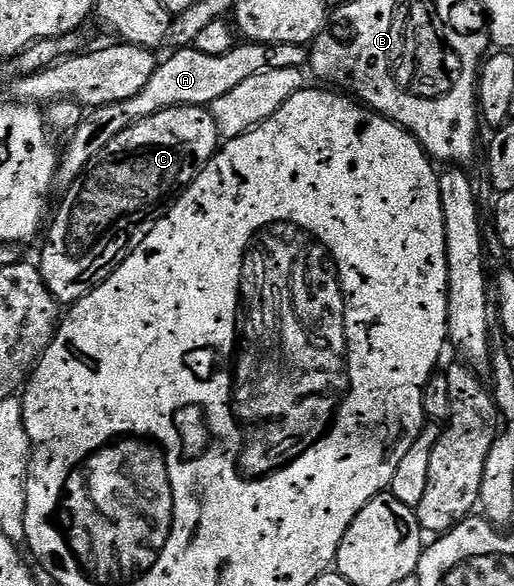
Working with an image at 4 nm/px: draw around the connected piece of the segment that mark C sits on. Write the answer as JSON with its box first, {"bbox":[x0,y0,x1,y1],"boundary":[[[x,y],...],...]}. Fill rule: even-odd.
{"bbox":[39,106,219,304],"boundary":[[[172,106],[155,116],[147,116],[138,122],[132,122],[107,148],[103,148],[96,158],[86,166],[75,184],[64,192],[65,199],[53,218],[53,227],[49,230],[49,243],[41,250],[39,269],[51,296],[61,304],[78,302],[87,296],[96,286],[103,284],[135,252],[138,242],[142,242],[145,233],[163,217],[169,209],[168,194],[176,195],[190,186],[198,172],[203,169],[219,149],[217,125],[212,109],[204,106]]]}

